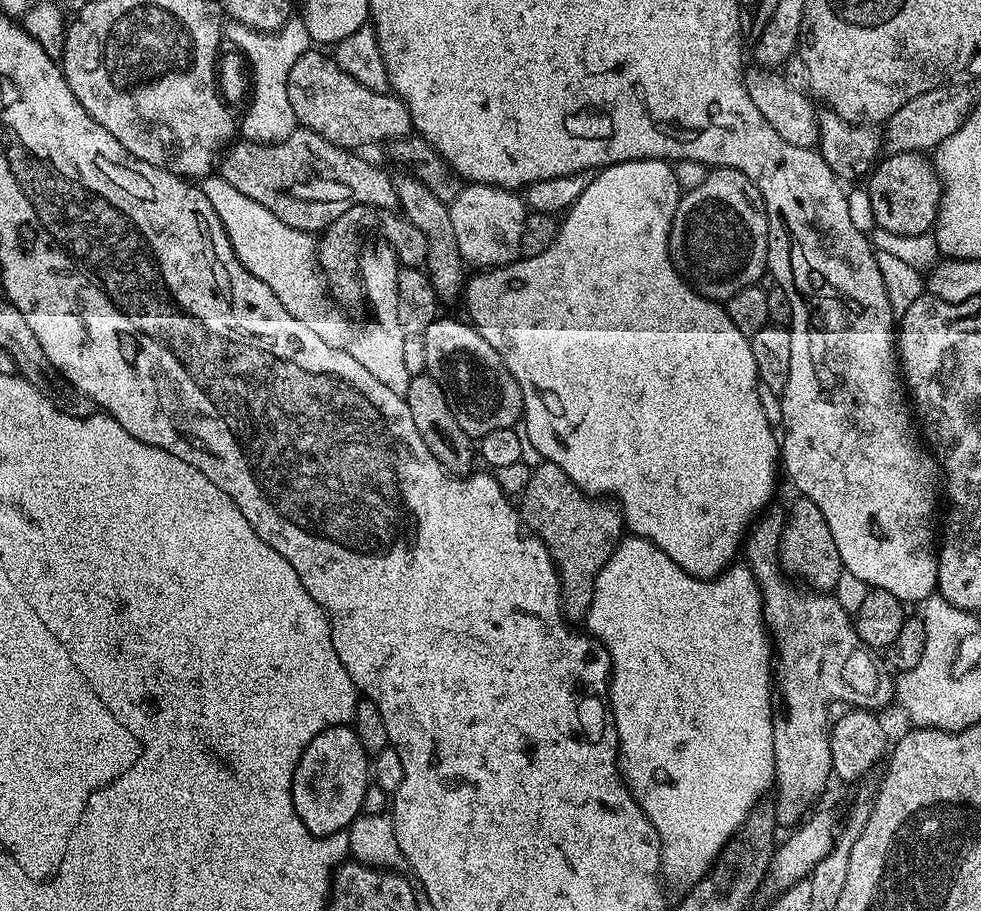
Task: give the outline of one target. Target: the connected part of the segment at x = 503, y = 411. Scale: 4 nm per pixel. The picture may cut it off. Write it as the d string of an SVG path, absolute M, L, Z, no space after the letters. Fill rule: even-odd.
M441 315L430 322L422 334L426 350L424 371L442 386L442 394L446 394L450 410L454 410L458 426L462 426L468 436L479 438L490 434L490 430L514 428L524 414L522 390L518 382L514 382L514 374L506 370L506 362L502 362L498 350L494 350L471 323L461 320Z

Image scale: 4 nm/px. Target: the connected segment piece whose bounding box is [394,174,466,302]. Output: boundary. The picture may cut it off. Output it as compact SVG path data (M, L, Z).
M415 174L404 175L408 176L399 177L397 175L394 180L399 211L402 213L403 219L409 224L418 226L418 230L422 230L422 234L426 238L427 258L424 263L424 270L428 273L431 285L434 286L437 299L442 302L444 300L450 302L454 299L457 301L463 295L463 287L466 283L466 275L464 276L466 265L461 258L461 251L458 249L458 238L455 237L454 226L450 222L448 205L438 202L438 198L434 198L432 191Z

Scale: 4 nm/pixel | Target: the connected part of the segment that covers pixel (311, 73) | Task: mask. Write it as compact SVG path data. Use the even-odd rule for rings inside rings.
M309 50L294 62L288 79L290 106L294 106L297 125L308 128L314 134L322 134L336 148L349 150L364 150L367 144L380 144L394 140L402 140L405 136L413 135L414 129L408 108L400 101L399 96L388 92L366 90L360 82L354 82L350 74L340 69L331 55L323 56L323 51Z

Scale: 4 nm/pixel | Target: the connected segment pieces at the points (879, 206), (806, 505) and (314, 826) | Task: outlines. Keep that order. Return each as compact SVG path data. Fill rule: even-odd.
M894 152L885 155L871 169L866 182L870 206L876 219L875 227L885 228L893 234L906 235L909 238L933 231L940 209L942 185L933 161L925 153Z
M803 498L797 501L792 508L792 517L787 517L780 539L780 566L789 577L797 581L805 580L808 583L805 585L811 591L831 593L838 586L838 578L845 572L838 546L834 546L834 534L830 534L826 517L822 515L822 510L818 510L818 506L814 506L814 502Z
M329 724L313 738L306 746L298 766L291 773L292 801L294 812L300 821L315 836L333 836L336 832L348 830L358 816L360 807L364 804L364 795L370 788L370 757L366 750L362 750L362 742L358 742L355 727L349 725Z

